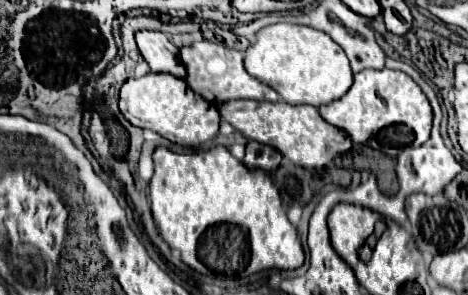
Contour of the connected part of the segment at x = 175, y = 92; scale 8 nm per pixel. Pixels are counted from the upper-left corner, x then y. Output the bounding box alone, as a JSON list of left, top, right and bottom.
[119,72,219,146]

